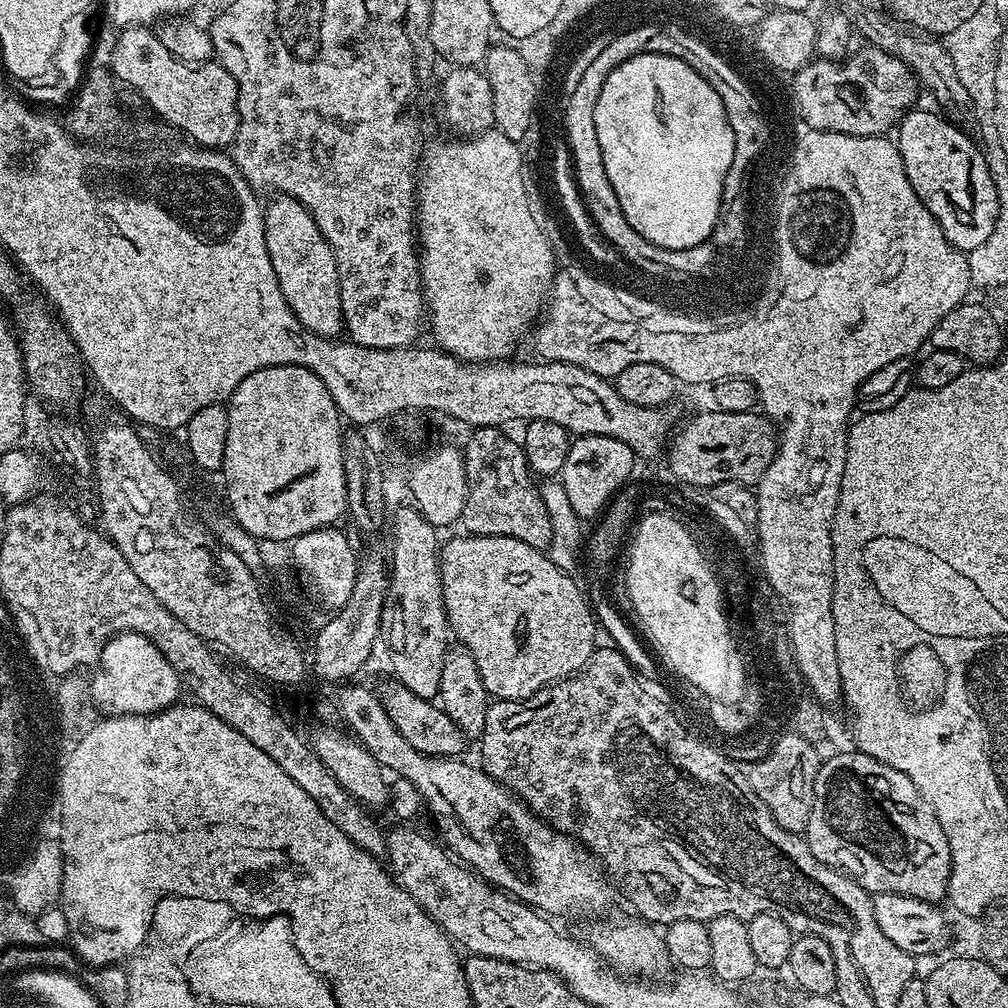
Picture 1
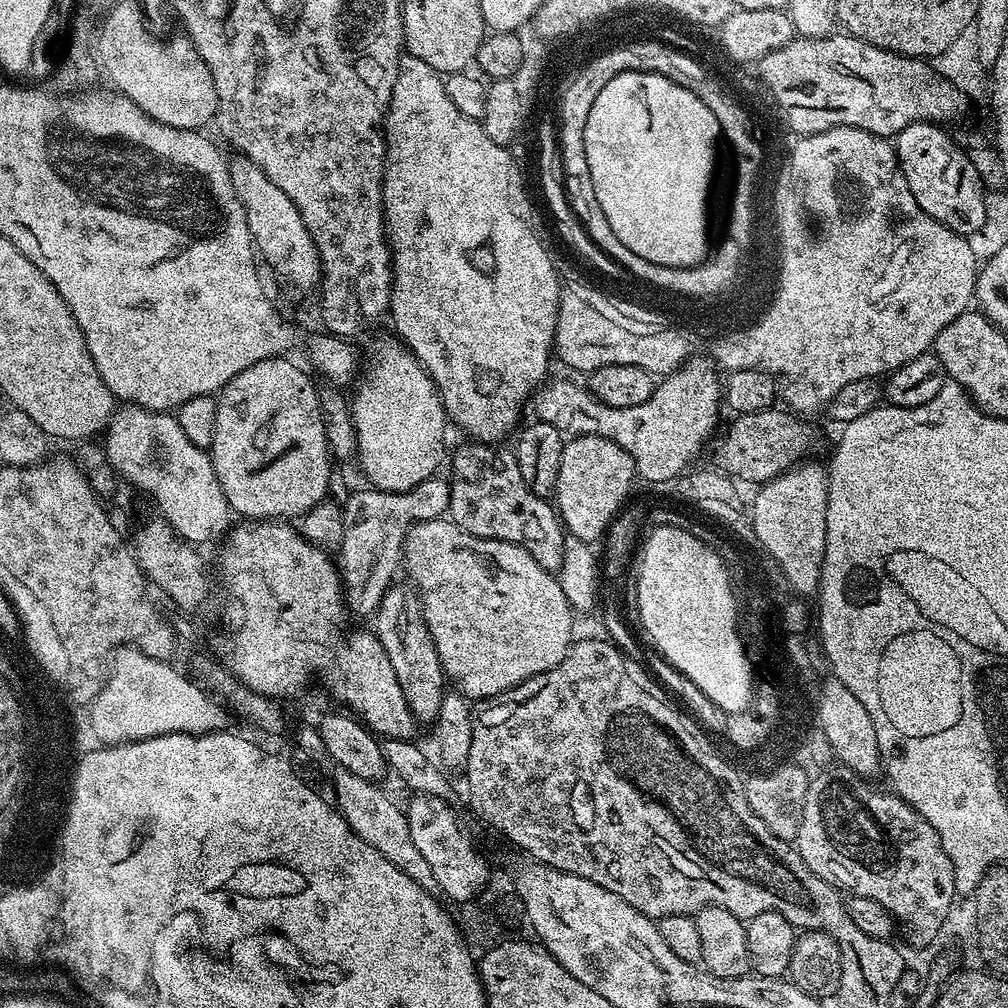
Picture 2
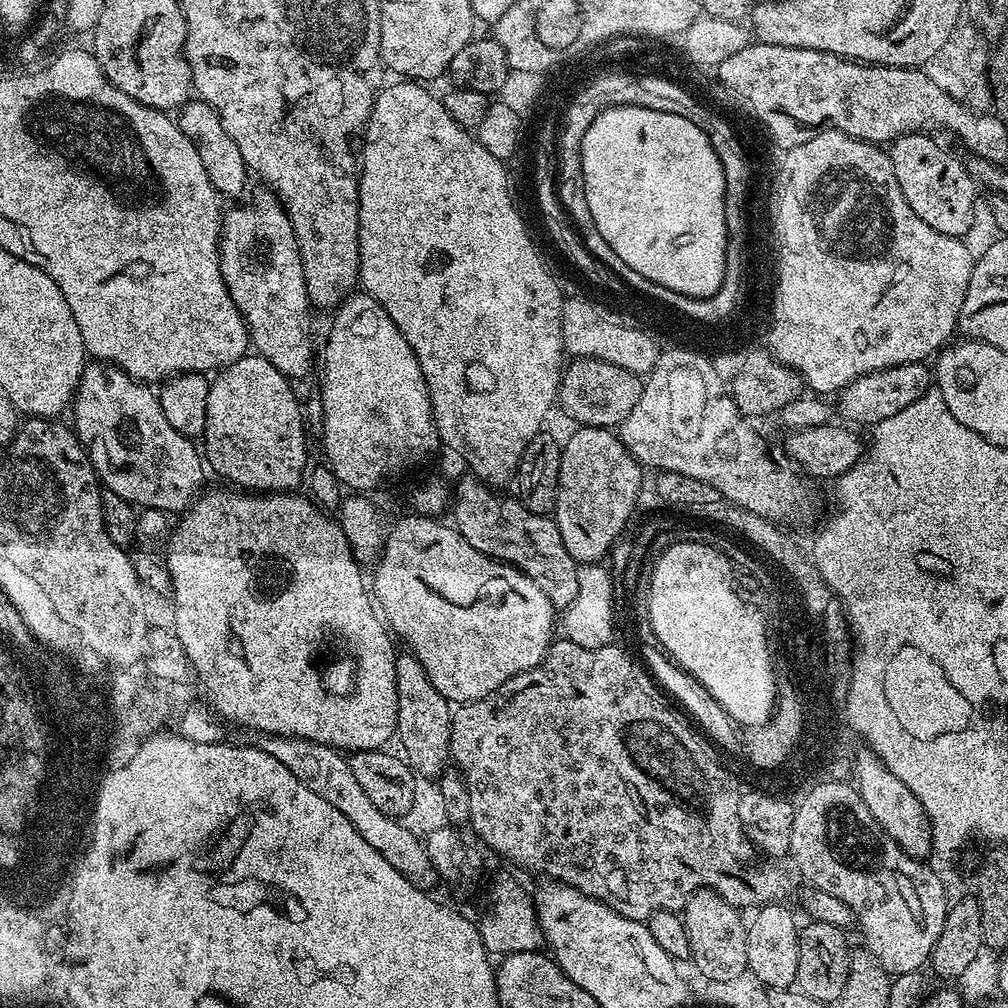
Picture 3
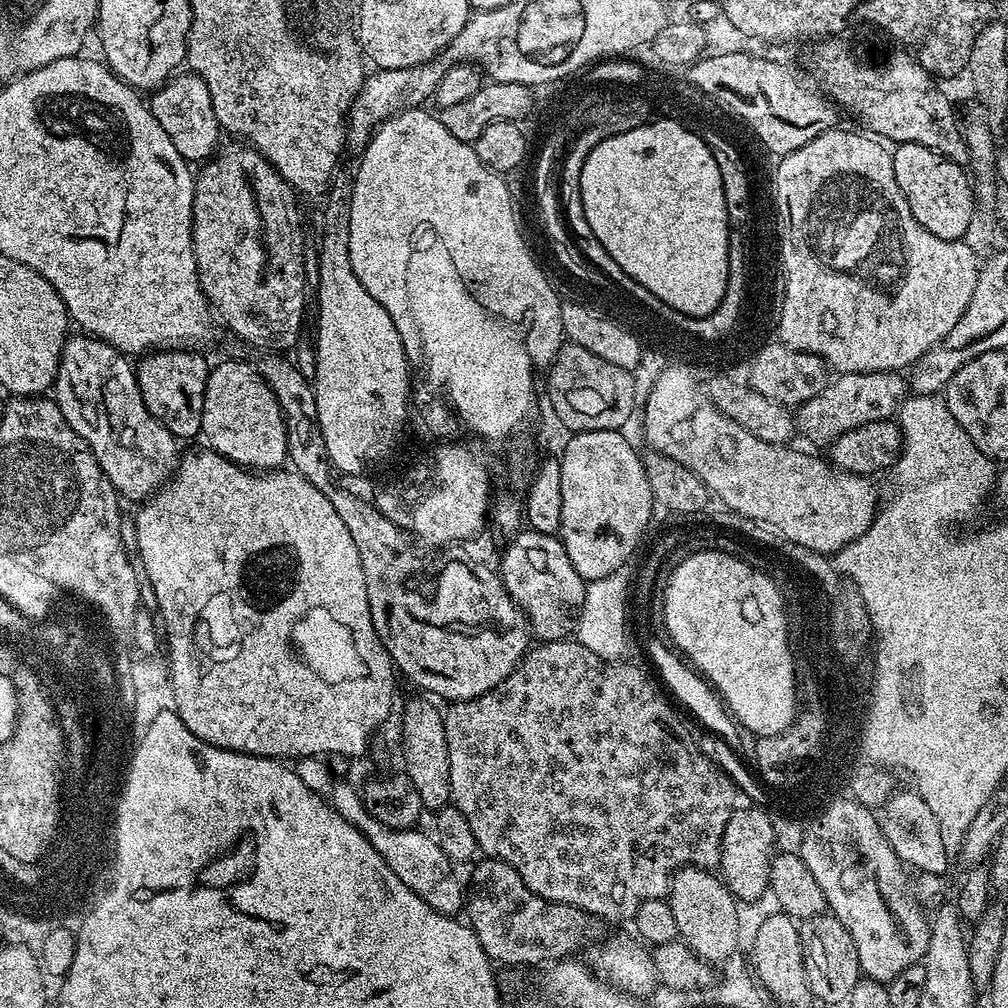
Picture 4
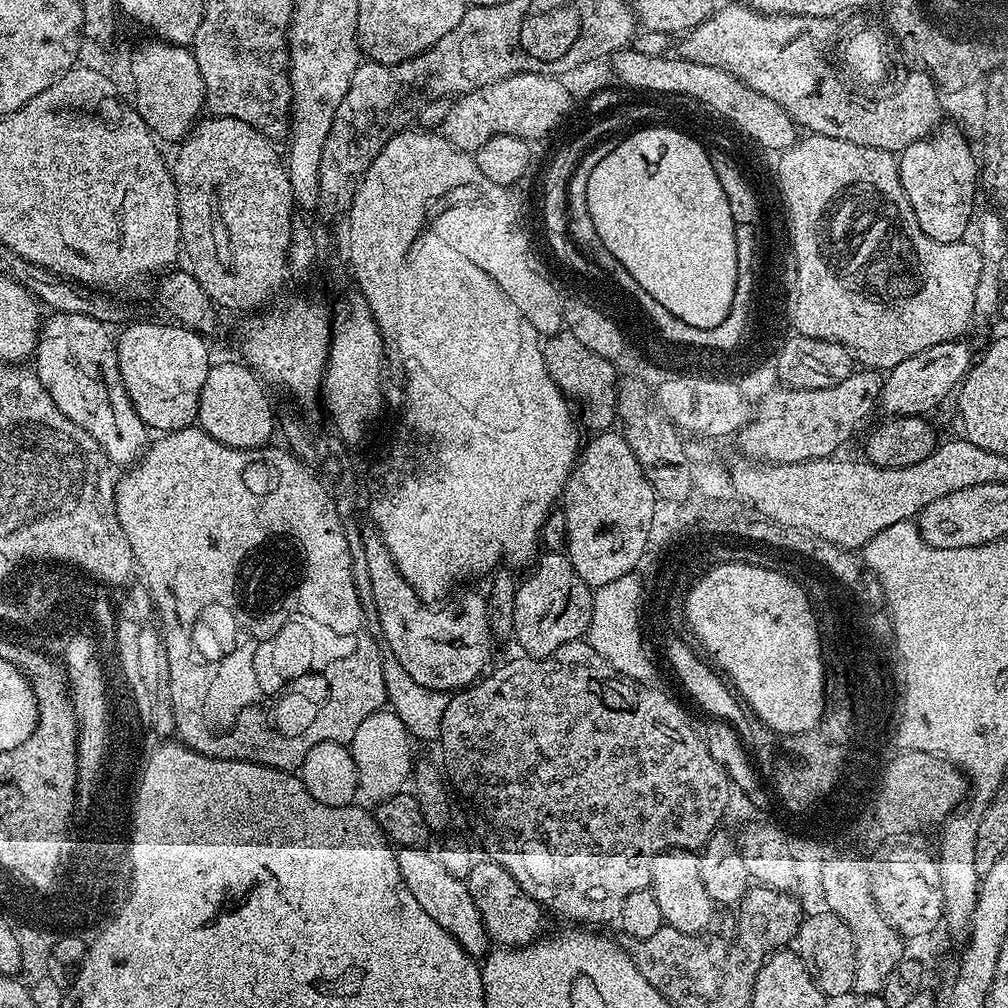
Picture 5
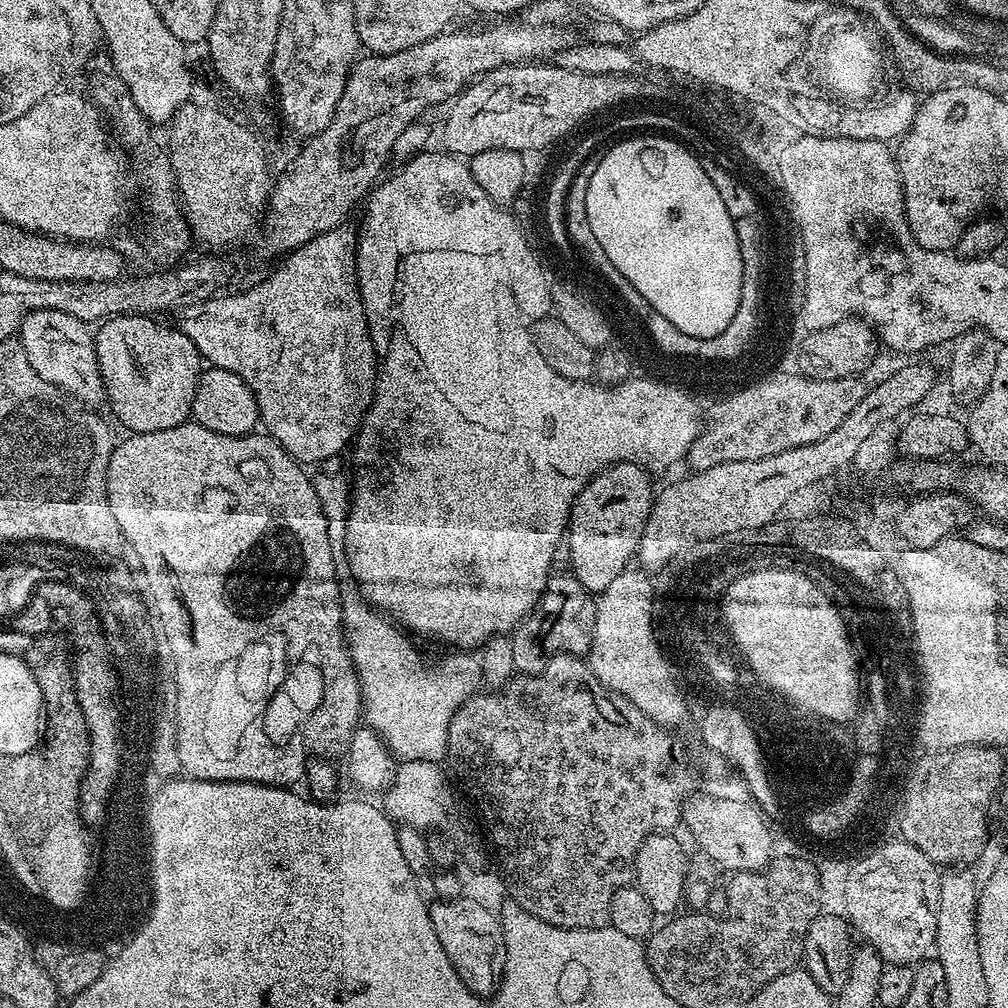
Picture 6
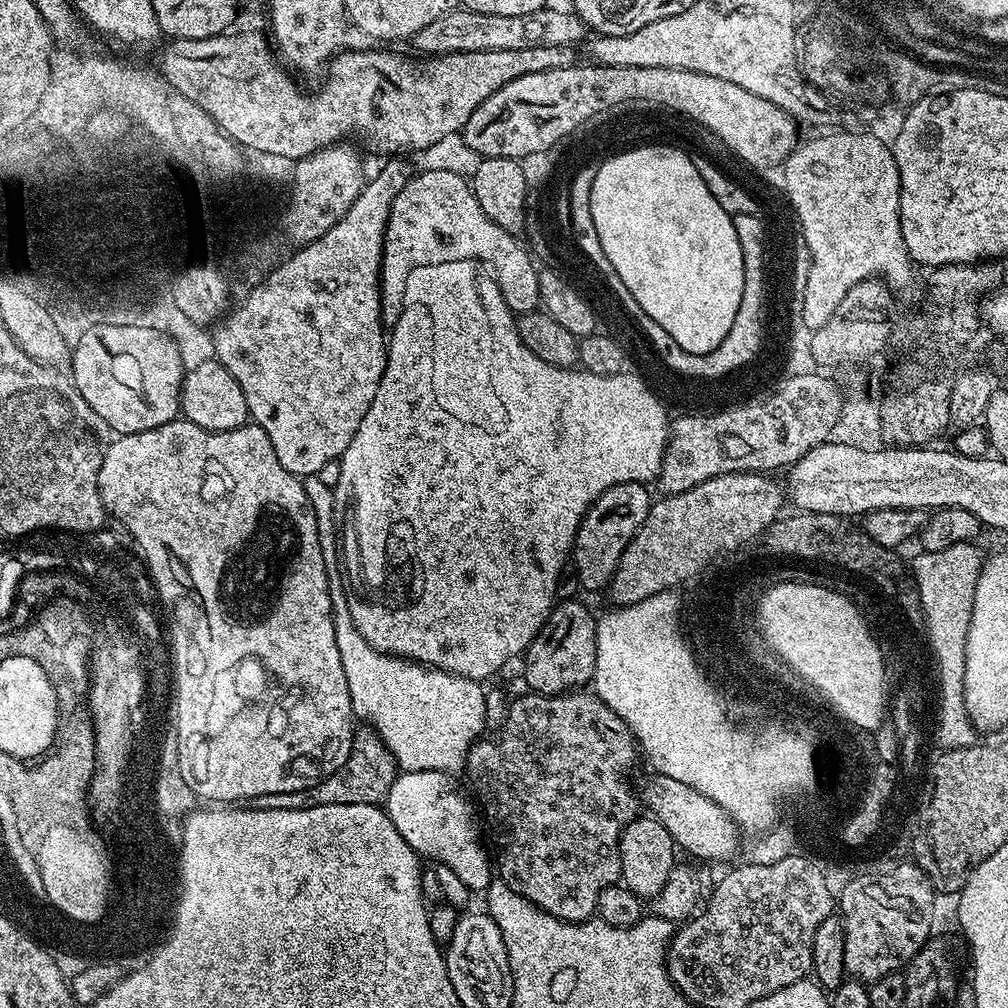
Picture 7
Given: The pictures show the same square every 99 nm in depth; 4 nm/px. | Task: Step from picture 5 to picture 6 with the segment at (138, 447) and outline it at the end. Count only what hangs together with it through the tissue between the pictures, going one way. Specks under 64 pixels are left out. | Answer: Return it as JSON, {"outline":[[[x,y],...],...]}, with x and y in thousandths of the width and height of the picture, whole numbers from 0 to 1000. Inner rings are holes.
{"outline":[[[34,308],[22,318],[18,339],[24,345],[26,355],[30,355],[30,363],[34,363],[38,375],[46,375],[46,379],[58,383],[63,389],[67,390],[68,393],[78,397],[84,403],[95,403],[98,397],[100,400],[104,396],[103,376],[95,354],[93,329],[86,320],[59,308]]]}

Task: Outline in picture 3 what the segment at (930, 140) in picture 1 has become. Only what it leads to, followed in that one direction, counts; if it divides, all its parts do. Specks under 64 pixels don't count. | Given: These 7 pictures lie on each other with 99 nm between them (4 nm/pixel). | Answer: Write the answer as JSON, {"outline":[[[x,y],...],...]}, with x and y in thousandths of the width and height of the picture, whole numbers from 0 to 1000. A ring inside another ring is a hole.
{"outline":[[[898,133],[889,136],[883,143],[885,168],[887,177],[891,177],[891,185],[907,212],[919,220],[919,224],[927,224],[931,232],[938,232],[952,236],[960,227],[960,183],[958,177],[952,176],[952,167],[942,166],[942,161],[935,161],[931,153],[920,147],[911,145],[909,133]]]}

